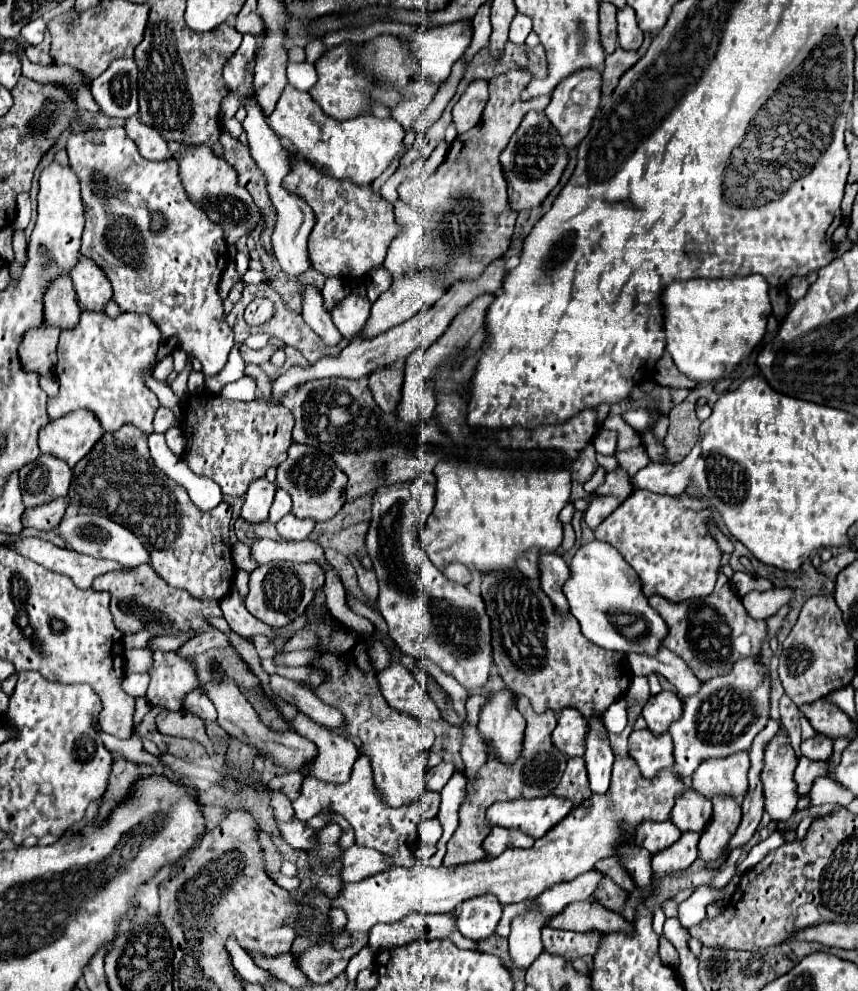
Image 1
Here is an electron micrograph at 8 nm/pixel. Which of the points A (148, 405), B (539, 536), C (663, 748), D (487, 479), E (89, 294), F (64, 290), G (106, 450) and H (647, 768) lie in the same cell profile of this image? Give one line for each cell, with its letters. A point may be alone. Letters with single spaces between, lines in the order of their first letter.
A
B D
C H
E
F
G

